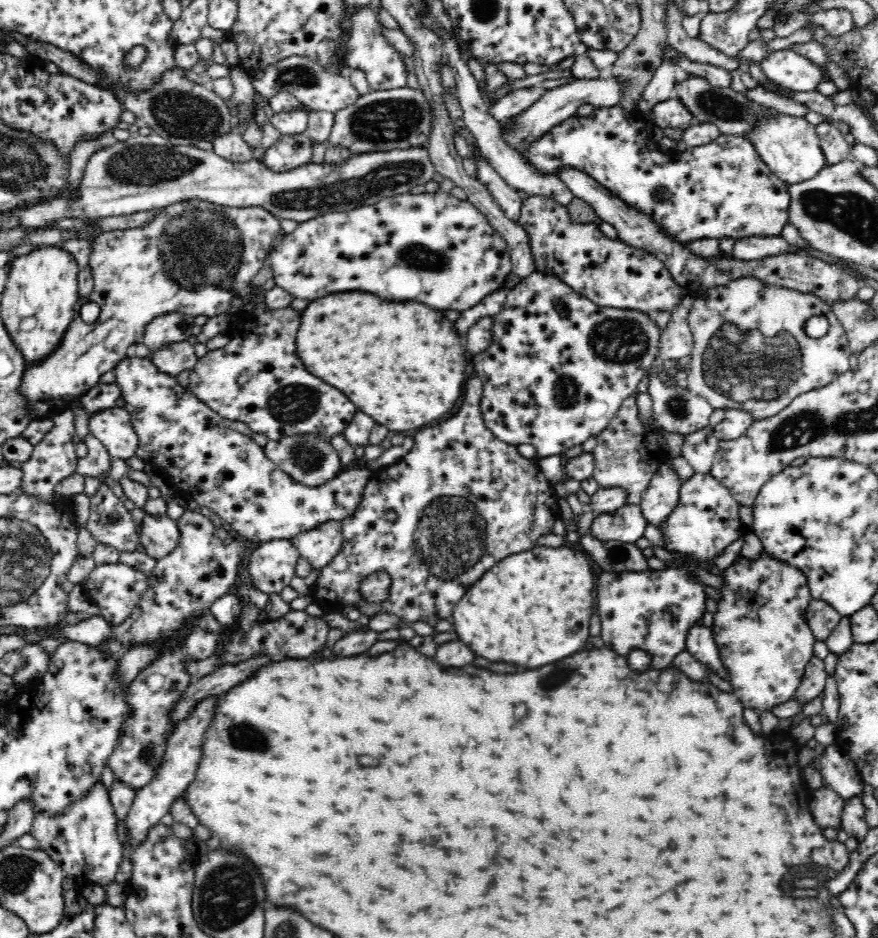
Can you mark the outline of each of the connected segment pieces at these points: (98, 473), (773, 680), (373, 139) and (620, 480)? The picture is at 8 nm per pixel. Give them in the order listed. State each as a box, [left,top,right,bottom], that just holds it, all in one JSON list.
[[76,433,112,482],[711,550,817,712],[326,87,432,154],[591,397,666,504]]

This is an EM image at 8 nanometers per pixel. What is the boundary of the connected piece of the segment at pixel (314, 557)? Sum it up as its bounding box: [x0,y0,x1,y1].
[291,521,343,571]

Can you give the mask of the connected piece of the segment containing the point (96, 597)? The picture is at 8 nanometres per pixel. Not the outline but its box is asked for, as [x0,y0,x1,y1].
[82,562,148,625]

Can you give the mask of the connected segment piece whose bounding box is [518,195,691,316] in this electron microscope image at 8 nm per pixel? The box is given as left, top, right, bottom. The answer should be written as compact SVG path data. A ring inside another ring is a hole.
M526 196L521 206L518 224L524 227L530 235L530 249L534 256L536 271L547 275L554 275L571 286L582 296L601 307L626 308L638 310L644 314L654 316L658 312L672 312L682 296L691 294L686 287L676 283L665 265L656 256L633 247L620 239L610 239L600 231L599 222L582 224L571 220L567 207L556 203L554 197Z

